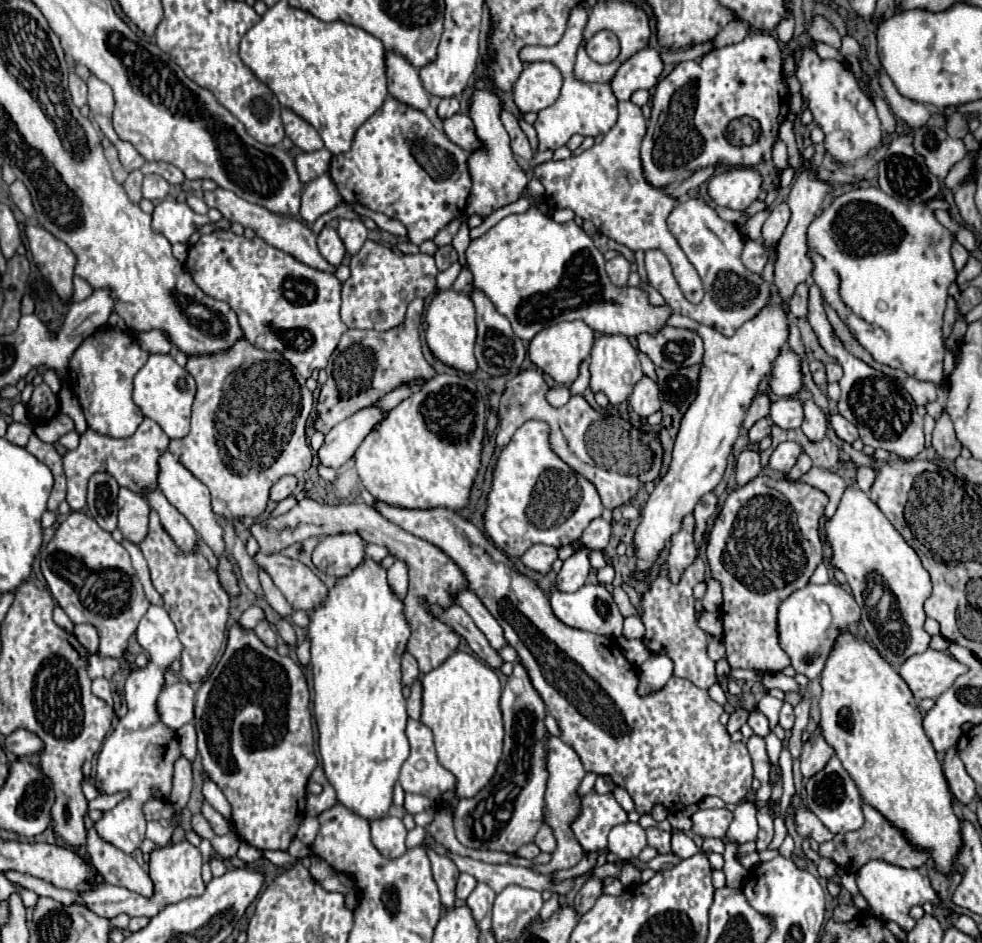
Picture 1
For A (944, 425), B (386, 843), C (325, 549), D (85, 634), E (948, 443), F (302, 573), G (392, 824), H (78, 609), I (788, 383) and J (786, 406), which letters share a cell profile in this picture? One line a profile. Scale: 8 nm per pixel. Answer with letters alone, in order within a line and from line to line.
A E
B G
C
D
F
H
I
J

